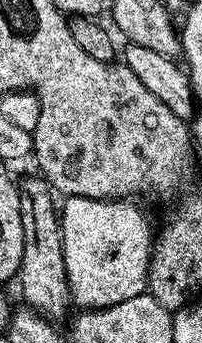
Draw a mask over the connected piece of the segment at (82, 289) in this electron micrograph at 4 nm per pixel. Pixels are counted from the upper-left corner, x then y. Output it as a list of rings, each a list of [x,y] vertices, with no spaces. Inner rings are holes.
[[[69,195],[59,208],[62,229],[62,249],[66,261],[66,277],[70,299],[80,309],[113,307],[130,297],[145,294],[148,285],[148,266],[152,260],[154,226],[148,215],[139,207],[139,202],[123,199],[87,199]]]

